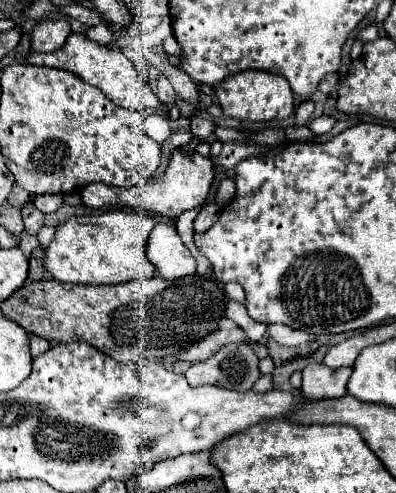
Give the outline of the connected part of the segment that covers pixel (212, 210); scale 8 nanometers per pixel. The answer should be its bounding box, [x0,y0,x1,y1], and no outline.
[195,202,219,234]

